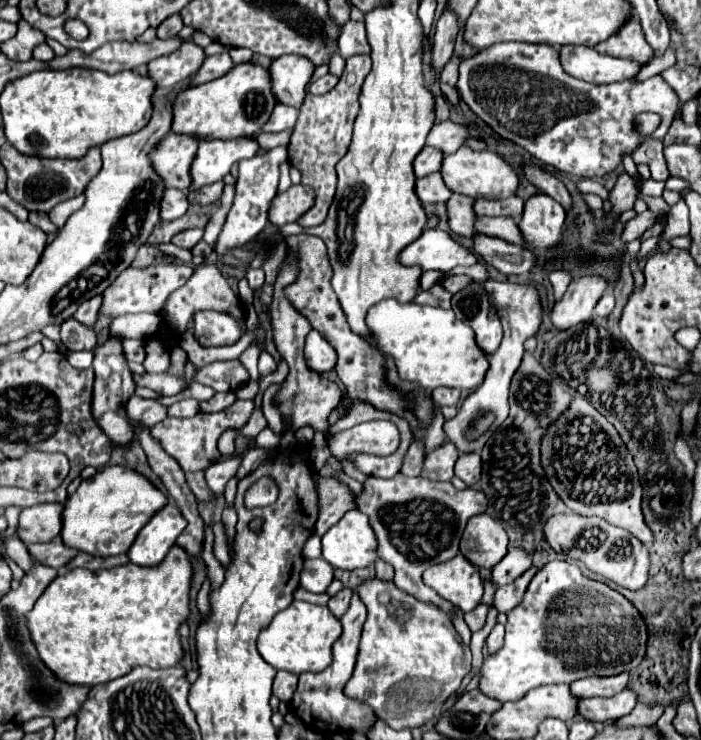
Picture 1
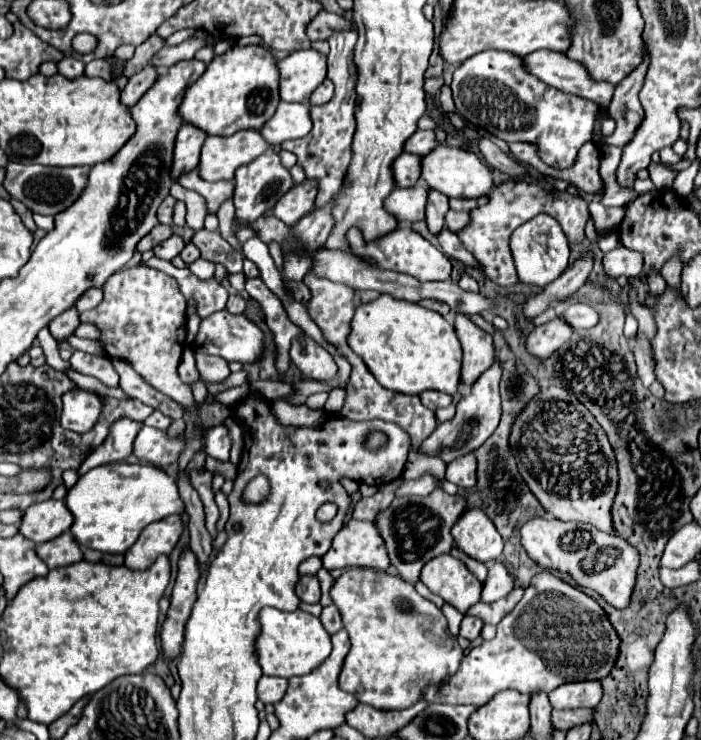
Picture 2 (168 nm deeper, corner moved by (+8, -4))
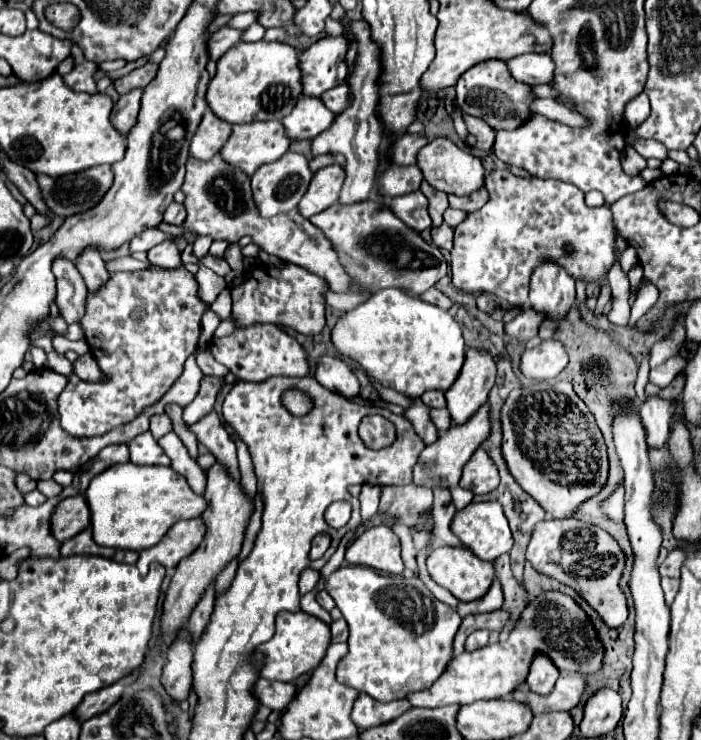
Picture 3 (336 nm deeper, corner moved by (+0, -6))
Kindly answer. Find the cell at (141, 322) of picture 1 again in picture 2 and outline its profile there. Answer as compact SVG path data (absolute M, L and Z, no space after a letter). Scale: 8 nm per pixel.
M80 324L74 334L78 338L90 338L90 340L98 340L100 338L100 330L96 330L96 326L92 326L92 324Z

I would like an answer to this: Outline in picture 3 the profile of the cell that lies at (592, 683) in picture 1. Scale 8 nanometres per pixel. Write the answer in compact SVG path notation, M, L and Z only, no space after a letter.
M562 674L560 680L556 680L554 690L548 696L540 696L540 694L532 692L526 684L520 684L520 688L516 688L516 692L512 692L512 700L528 704L532 708L532 714L538 716L540 712L556 712L556 710L574 708L580 700L582 692L584 692L582 676Z

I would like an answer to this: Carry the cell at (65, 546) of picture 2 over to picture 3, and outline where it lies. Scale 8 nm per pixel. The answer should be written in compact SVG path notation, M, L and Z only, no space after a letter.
M88 526L88 528L82 530L80 534L76 534L74 538L62 542L62 546L60 546L60 556L74 556L74 554L94 554L94 556L112 558L112 556L116 554L116 548L98 546L98 544L92 540L92 528Z

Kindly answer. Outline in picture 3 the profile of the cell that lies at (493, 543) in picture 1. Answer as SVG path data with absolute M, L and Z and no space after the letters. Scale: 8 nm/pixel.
M470 502L456 514L456 518L452 518L452 532L460 538L462 546L470 548L478 558L488 562L496 560L500 554L510 552L512 548L512 534L500 502Z

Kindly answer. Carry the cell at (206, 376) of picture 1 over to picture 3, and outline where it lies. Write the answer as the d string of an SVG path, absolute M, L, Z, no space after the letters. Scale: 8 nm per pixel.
M202 344L202 346L198 348L196 364L200 366L200 370L202 370L204 376L218 376L218 378L222 378L224 374L228 374L228 368L224 368L222 364L218 364L218 362L214 360L214 356L212 356L212 352L210 352L210 348L208 348L206 344Z

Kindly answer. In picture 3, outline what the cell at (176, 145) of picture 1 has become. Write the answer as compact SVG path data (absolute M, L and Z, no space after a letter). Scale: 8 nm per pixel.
M206 110L204 118L200 122L200 128L198 128L196 136L192 138L190 154L194 158L208 160L226 144L230 134L232 134L232 126L226 120L220 120L214 112Z

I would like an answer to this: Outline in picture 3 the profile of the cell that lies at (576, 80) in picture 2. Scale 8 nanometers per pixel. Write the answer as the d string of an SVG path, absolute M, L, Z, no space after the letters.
M520 54L506 62L510 74L524 84L550 84L554 76L554 64L548 54Z

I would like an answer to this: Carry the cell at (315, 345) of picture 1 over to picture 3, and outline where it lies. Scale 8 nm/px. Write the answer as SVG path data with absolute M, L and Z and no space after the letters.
M322 356L318 358L316 374L314 378L328 388L330 392L342 394L346 398L354 398L360 394L360 382L354 376L354 372L346 366L344 360L334 358L334 356Z

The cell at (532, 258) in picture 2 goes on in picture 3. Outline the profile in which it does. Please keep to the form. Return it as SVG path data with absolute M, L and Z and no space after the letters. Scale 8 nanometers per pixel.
M552 262L538 266L530 280L530 306L546 320L564 320L574 306L574 280Z

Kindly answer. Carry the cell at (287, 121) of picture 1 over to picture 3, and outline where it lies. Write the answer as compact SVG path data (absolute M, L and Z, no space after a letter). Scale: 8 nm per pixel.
M300 96L294 110L282 120L288 136L292 140L314 138L332 126L336 114L330 112L320 98Z

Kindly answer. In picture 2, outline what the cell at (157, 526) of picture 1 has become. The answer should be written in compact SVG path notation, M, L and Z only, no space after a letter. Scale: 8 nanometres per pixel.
M170 514L154 524L148 524L136 544L124 554L126 566L132 570L146 570L160 554L170 554L180 540L184 522L180 514Z

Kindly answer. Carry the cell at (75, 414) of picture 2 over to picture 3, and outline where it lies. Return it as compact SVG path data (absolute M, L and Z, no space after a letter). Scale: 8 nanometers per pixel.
M150 266L146 270L138 270L138 272L116 272L110 276L110 280L106 284L100 286L100 290L96 292L88 292L88 298L86 298L86 312L84 316L80 318L80 326L84 330L84 338L86 342L90 342L90 350L98 362L98 368L102 370L104 378L98 380L98 382L84 382L80 380L78 376L68 376L68 384L64 388L64 392L58 396L58 412L60 412L60 426L64 428L64 432L68 432L70 436L74 438L90 438L90 436L102 436L106 434L108 430L116 428L116 426L122 426L122 424L128 424L132 422L136 416L140 416L148 406L152 406L154 402L158 402L168 390L170 386L180 378L182 370L184 370L184 362L186 358L196 350L198 342L200 340L200 318L202 314L208 310L208 304L204 304L200 298L198 298L198 282L194 278L194 274L190 274L184 266L180 268L160 268L160 266Z

